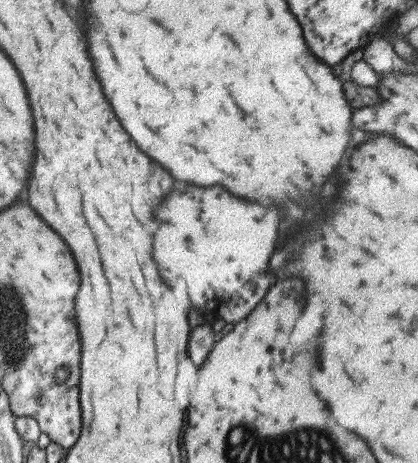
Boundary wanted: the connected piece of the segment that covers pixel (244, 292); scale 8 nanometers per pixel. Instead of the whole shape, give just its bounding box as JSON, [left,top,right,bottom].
[153,181,278,324]

